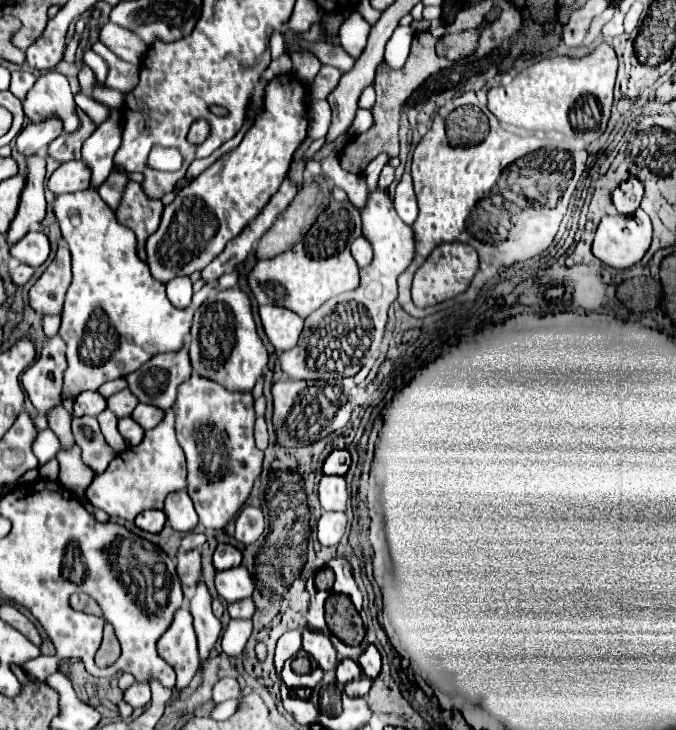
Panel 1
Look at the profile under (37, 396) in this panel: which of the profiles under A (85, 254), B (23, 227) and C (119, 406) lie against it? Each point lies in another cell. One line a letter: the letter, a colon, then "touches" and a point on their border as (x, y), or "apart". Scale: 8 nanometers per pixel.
A: touches (65, 367)
B: apart
C: apart

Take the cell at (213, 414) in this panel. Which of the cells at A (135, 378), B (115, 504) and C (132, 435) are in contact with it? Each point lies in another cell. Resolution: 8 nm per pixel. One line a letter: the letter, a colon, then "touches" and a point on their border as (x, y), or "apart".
A: touches (177, 389)
B: touches (180, 447)
C: apart

